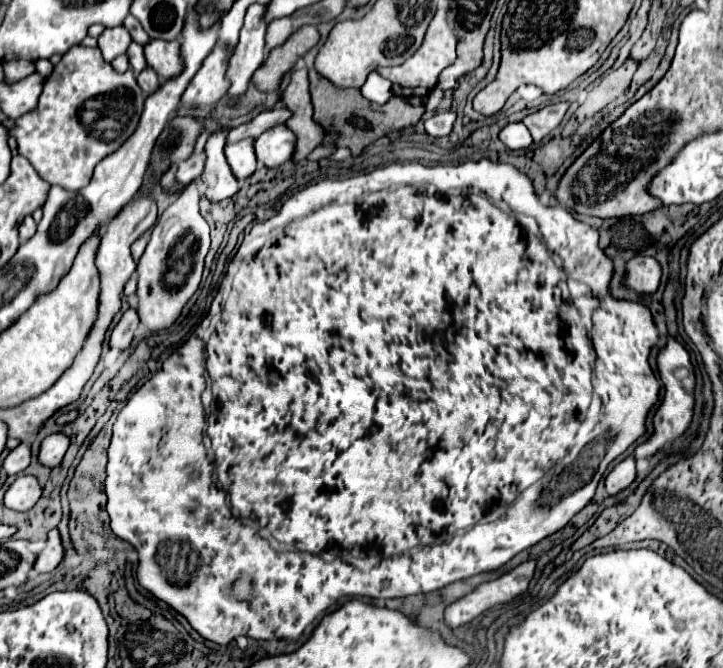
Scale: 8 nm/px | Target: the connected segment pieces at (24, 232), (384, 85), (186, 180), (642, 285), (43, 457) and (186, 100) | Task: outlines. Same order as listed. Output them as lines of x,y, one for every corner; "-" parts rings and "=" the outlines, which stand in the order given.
26,216
24,222
20,224
20,242
26,242
26,240
34,234
34,230
36,230
34,218
32,218
32,216
=
372,72
372,74
368,76
368,80
364,82
364,86
362,86
360,90
362,90
362,94
364,94
368,100
372,100
372,102
388,102
388,100
394,96
390,82
388,82
386,78
378,76
376,72
=
204,154
198,156
190,156
188,160
178,164
178,172
176,172
176,180
182,182
184,186
190,184
194,178
198,178
204,170
=
634,256
624,266
624,288
636,294
654,294
660,284
660,264
650,256
=
50,434
42,440
38,458
44,466
58,466
62,462
66,450
68,450
68,438
64,434
=
216,46
212,54
202,62
200,70
194,74
190,84
182,94
182,104
200,108
200,106
214,106
220,102
222,94
228,88
226,68
232,52
226,52
222,46

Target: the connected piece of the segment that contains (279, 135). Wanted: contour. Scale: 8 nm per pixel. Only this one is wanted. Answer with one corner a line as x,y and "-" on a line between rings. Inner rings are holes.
276,126
260,134
254,142
256,158
268,166
278,168
284,162
290,162
294,158
296,150
296,134
288,126

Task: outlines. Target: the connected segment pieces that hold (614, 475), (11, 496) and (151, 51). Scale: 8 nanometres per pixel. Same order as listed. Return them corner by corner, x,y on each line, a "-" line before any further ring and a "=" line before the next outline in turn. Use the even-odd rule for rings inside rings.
628,456
624,458
622,462
618,462
608,478
606,478
606,492
612,496
612,494
618,494
620,490
624,490
626,486
630,486
636,478
636,466
634,466
634,456
=
22,476
16,478
16,482
8,488
4,496
4,504
12,510
26,512
40,500
40,496
42,496
40,484
32,476
=
150,40
144,46
144,56
146,56
148,66
152,66
162,80
172,80
172,78
180,76
184,70
180,42
176,42
176,40
172,40
172,42

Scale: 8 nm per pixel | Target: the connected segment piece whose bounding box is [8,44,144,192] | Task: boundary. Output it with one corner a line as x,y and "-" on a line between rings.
78,44
62,56
62,60
54,66
54,72
46,78
44,92
38,100
36,110
18,118
16,126
10,128
8,134
16,138
18,154
28,158
28,162
46,182
74,192
90,182
94,166
102,158
106,158
106,154
118,150
118,146
122,146
122,142
126,142
126,138
134,134
142,110
144,110
144,92
136,84
134,72
128,70
124,74
118,74
108,62
104,62
98,47
89,48

